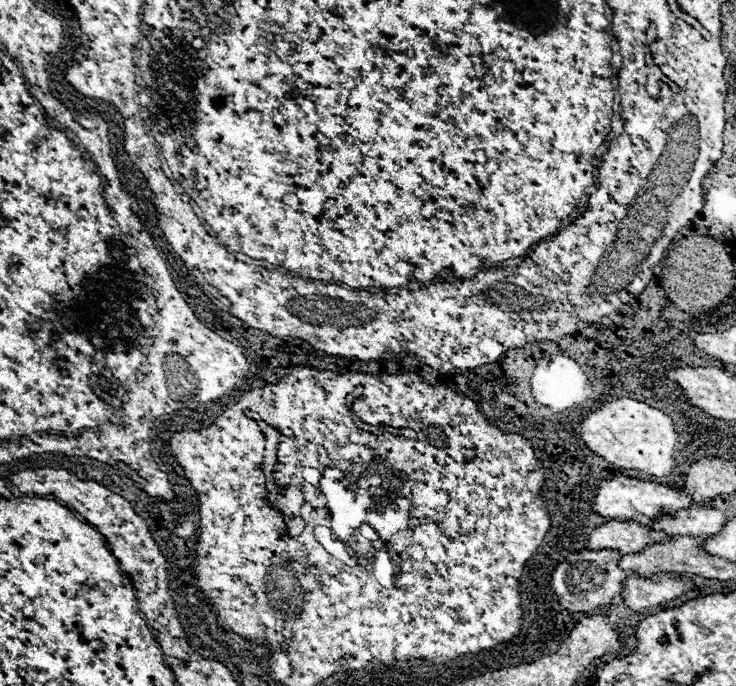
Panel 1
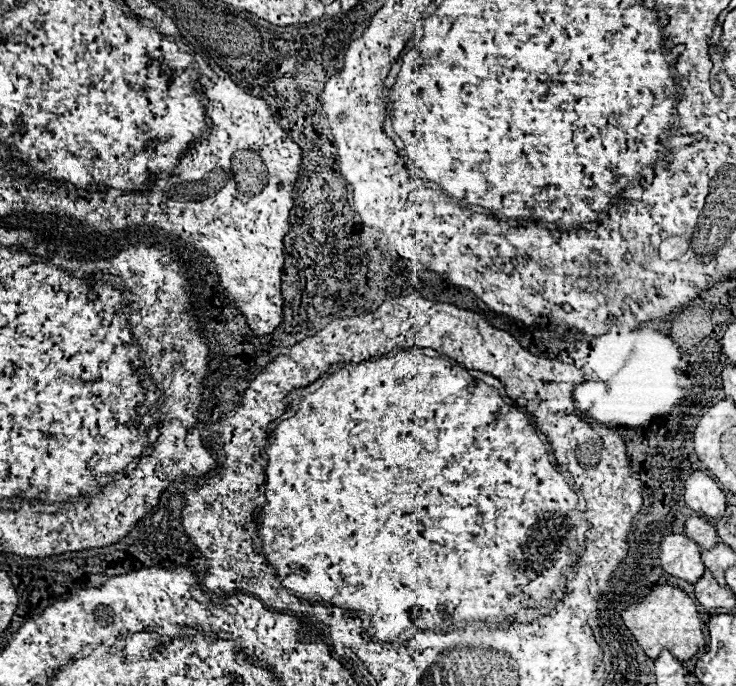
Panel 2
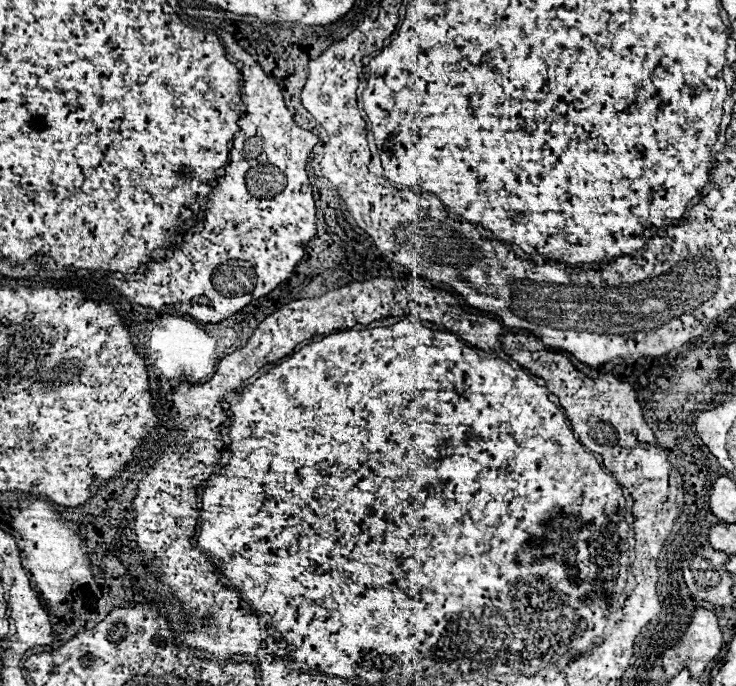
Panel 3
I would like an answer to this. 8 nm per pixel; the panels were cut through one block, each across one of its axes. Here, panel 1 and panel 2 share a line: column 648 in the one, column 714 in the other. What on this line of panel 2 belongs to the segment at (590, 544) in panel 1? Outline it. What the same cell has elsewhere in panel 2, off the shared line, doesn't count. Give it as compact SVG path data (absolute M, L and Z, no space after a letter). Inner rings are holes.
M690 516L686 520L686 534L702 548L712 548L718 542L716 528L706 518L700 518L700 516Z

